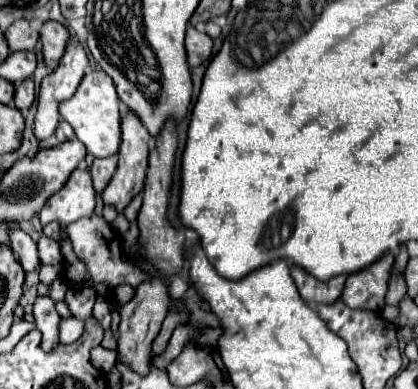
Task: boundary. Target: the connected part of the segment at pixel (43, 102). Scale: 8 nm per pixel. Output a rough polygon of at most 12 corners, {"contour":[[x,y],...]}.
{"contour":[[68,42],[38,92],[34,134],[44,140],[60,122],[58,104],[74,94],[88,68],[80,42]]}

